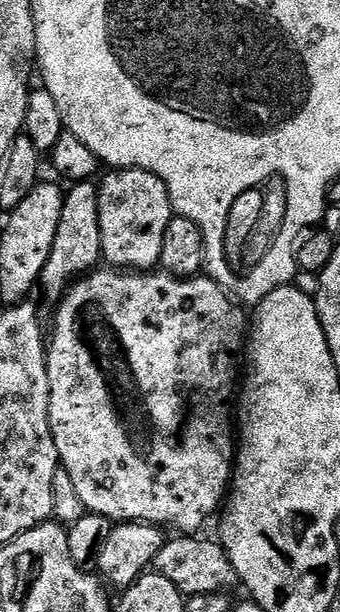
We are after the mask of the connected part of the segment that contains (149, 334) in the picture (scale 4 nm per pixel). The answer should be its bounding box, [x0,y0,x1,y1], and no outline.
[47,266,249,534]

